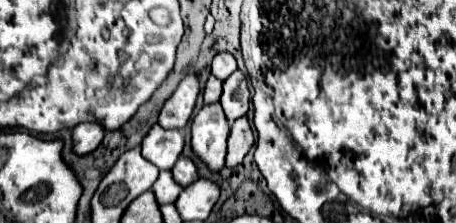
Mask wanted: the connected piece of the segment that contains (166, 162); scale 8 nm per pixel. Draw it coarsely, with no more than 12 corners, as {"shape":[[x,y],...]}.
{"shape":[[155,124],[143,138],[143,156],[171,170],[185,148],[179,130]]}

